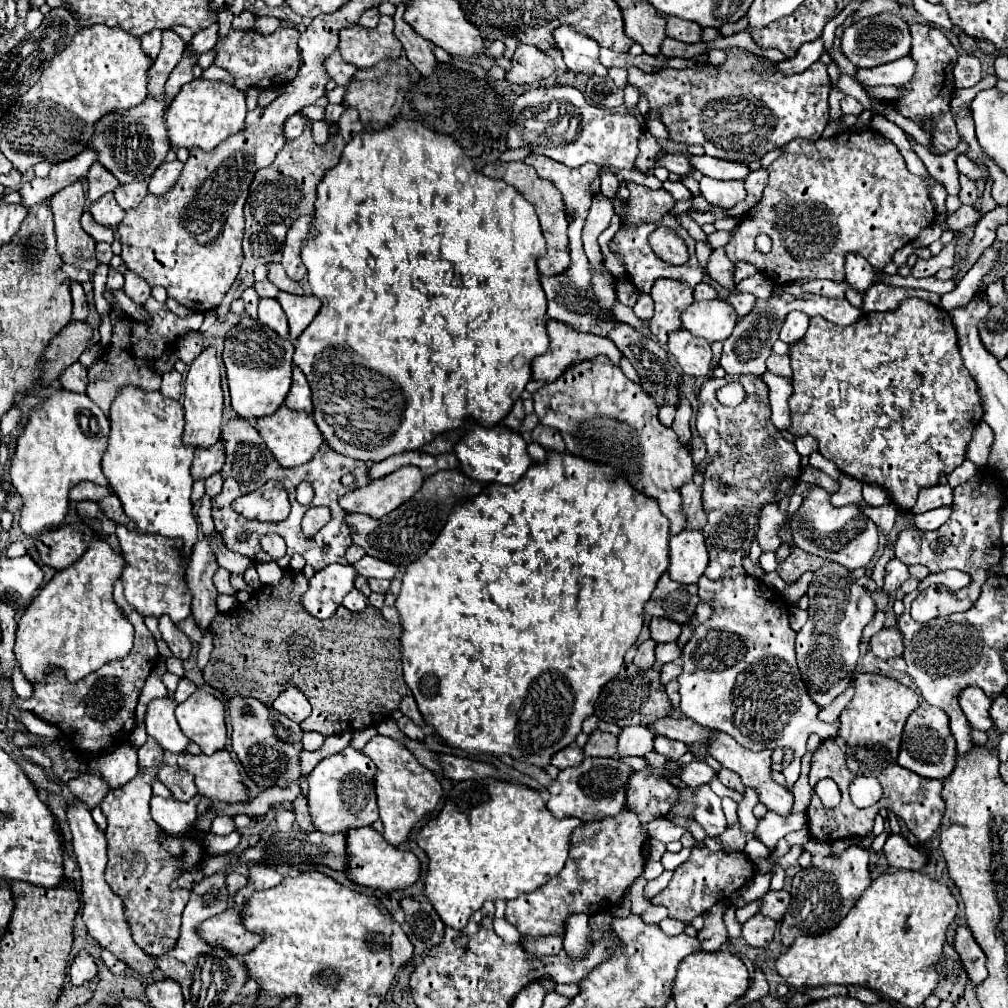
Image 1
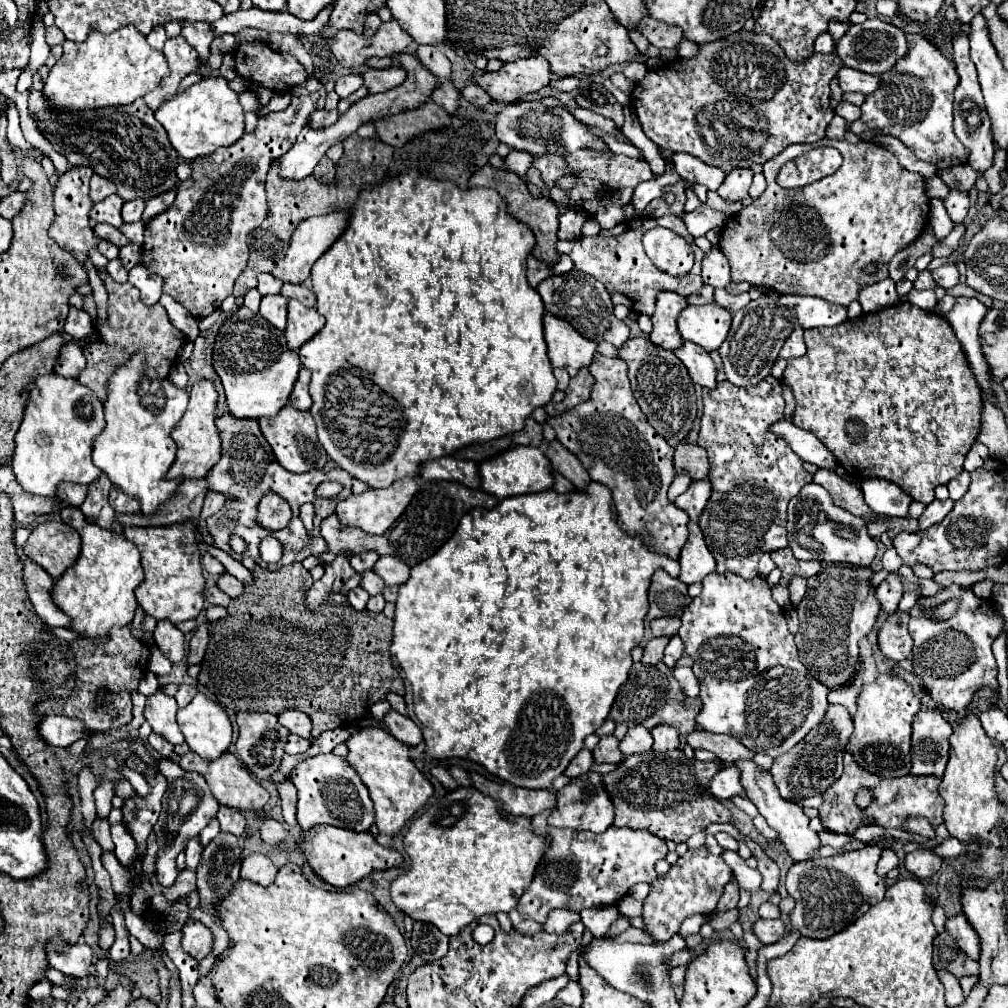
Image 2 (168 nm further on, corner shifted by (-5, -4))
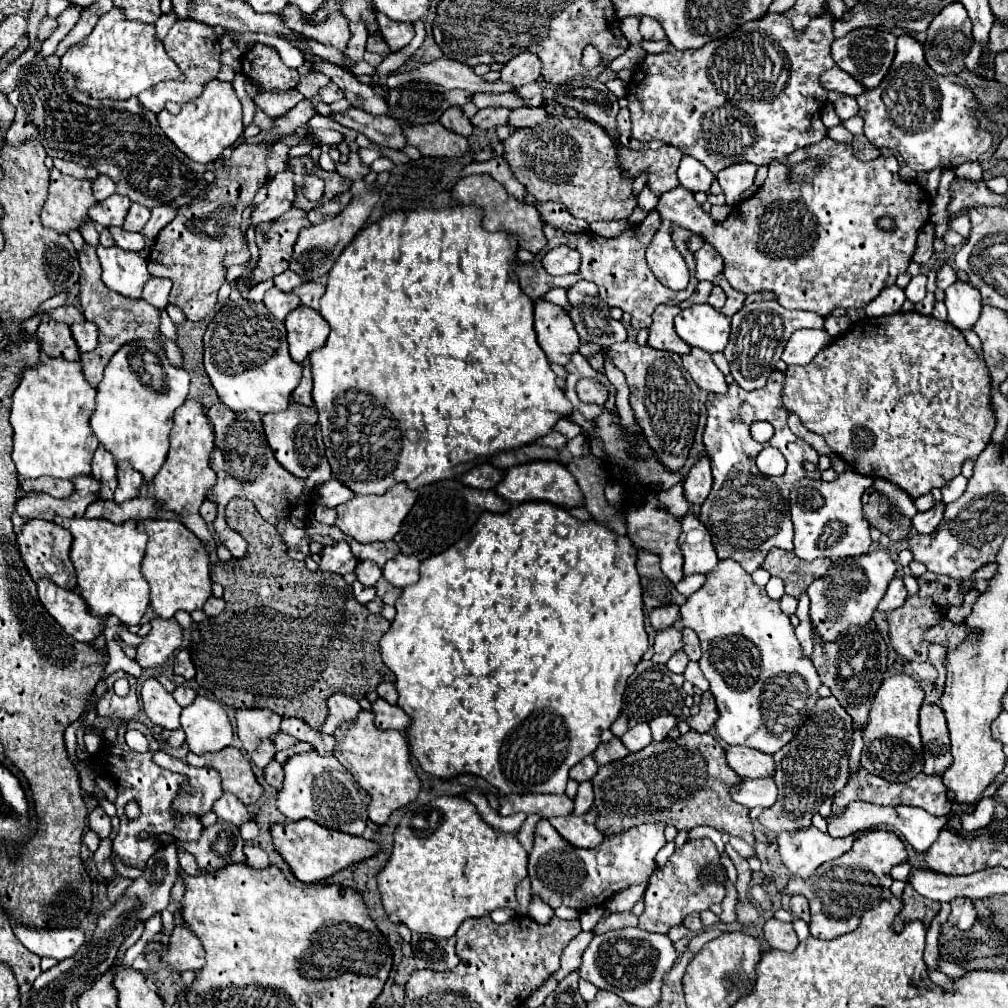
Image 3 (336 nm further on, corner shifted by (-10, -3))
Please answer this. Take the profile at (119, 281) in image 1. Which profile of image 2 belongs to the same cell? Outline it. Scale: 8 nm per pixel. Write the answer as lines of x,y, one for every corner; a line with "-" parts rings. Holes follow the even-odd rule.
117,257
117,259
111,259
105,269
107,269
107,273
109,273
117,283
125,283
125,281
127,281
129,271
123,267
123,263
121,263
119,257

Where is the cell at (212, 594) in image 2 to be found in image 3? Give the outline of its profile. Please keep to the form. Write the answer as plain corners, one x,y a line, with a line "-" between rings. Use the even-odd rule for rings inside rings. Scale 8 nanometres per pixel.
210,596
208,602
204,604
204,612
206,612
208,616
216,616
216,614
220,614
222,610
224,610
224,598

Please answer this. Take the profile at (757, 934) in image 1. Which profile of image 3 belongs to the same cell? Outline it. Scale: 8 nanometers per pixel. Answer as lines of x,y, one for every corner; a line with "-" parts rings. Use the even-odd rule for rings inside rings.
770,918
762,930
764,930
764,938
770,944
770,948
792,952
798,946
798,938
790,922

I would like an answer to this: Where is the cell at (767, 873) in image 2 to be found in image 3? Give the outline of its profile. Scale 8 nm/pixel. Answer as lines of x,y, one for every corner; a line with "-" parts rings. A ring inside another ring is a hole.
690,730
688,734
682,734
678,740
666,738
664,742
652,742
640,752
628,754
620,762
610,762
598,768
596,776
592,778
596,796
594,802
600,812
596,828
604,836
612,836
632,826
650,822
664,822
666,826
674,826
676,830
692,830
694,826
712,826
716,830
736,834
756,848
756,836
752,832
754,826
748,816
748,808
732,802
728,794
730,786
738,784
740,780
742,778
728,766
722,744
710,734
698,734
696,730

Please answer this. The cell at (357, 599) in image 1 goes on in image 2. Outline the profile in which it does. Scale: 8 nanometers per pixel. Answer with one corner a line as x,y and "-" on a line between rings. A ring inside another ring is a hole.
361,587
351,589
351,591
347,593
347,597
349,597
349,603
353,605
353,609
357,609
357,611
363,611
365,605
367,605
367,599
369,599
367,591
363,591

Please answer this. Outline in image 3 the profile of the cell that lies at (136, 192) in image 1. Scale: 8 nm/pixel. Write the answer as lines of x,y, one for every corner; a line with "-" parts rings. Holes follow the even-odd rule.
132,204
128,214
126,214
126,218
124,218
122,228
124,230
132,230
132,232
140,232
144,228
144,224
148,222
148,218
150,218
150,210
146,206

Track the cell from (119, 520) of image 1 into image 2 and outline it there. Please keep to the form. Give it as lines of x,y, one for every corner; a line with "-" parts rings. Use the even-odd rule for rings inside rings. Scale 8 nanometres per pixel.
111,487
109,503
115,509
115,513
139,513
139,501
135,497
119,491
117,487

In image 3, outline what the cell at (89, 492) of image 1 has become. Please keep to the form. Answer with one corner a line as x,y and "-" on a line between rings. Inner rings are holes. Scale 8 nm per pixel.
44,476
44,478
36,478
36,480
24,480
18,496
28,494
28,492
46,492
54,498
68,498
72,494
72,490
74,490
72,480
60,480
60,478

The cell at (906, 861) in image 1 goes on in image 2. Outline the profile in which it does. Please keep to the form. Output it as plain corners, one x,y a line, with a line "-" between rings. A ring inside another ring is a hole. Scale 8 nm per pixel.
917,849
905,855
903,865
917,877
931,877
941,869
943,859
939,859
931,849

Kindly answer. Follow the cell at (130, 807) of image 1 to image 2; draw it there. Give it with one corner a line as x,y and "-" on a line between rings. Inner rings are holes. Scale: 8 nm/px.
117,779
117,785
115,785
115,795
117,795
117,797
127,799
127,797
135,797
137,793
135,793
135,789
131,787
131,783
129,783
127,779

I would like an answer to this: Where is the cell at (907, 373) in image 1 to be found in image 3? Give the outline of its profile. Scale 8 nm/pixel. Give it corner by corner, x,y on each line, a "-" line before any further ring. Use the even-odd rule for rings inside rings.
896,312
872,320
864,320
860,324
854,324
850,330
844,334
836,336
830,346
820,350
816,358
806,364
806,366
788,366
786,370
786,380
784,380
784,390
782,390
782,400
788,412
796,412
802,420
802,424
810,430
820,434
826,444
832,448
834,454
842,456
842,460
848,462
852,470
858,474
870,476
870,478
884,478
896,486
900,486
906,494
912,498
918,498
922,494
928,494
932,488
944,488
954,476
960,474
964,460
976,458
990,442
990,434
996,426
994,412
992,412
992,402
990,402
990,374
986,364
974,354
974,350
968,346
964,340
962,332
954,328
950,322
936,320
934,316
924,316
920,312

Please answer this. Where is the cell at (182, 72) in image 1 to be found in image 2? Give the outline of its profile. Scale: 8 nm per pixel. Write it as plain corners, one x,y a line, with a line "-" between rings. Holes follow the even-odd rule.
185,21
183,29
181,29
181,35
187,39
187,43
191,47
197,49
199,57
207,59
211,55
209,45
211,45
211,41
213,41
215,35
213,35
209,23
203,23
203,21
201,23
189,23
189,21

